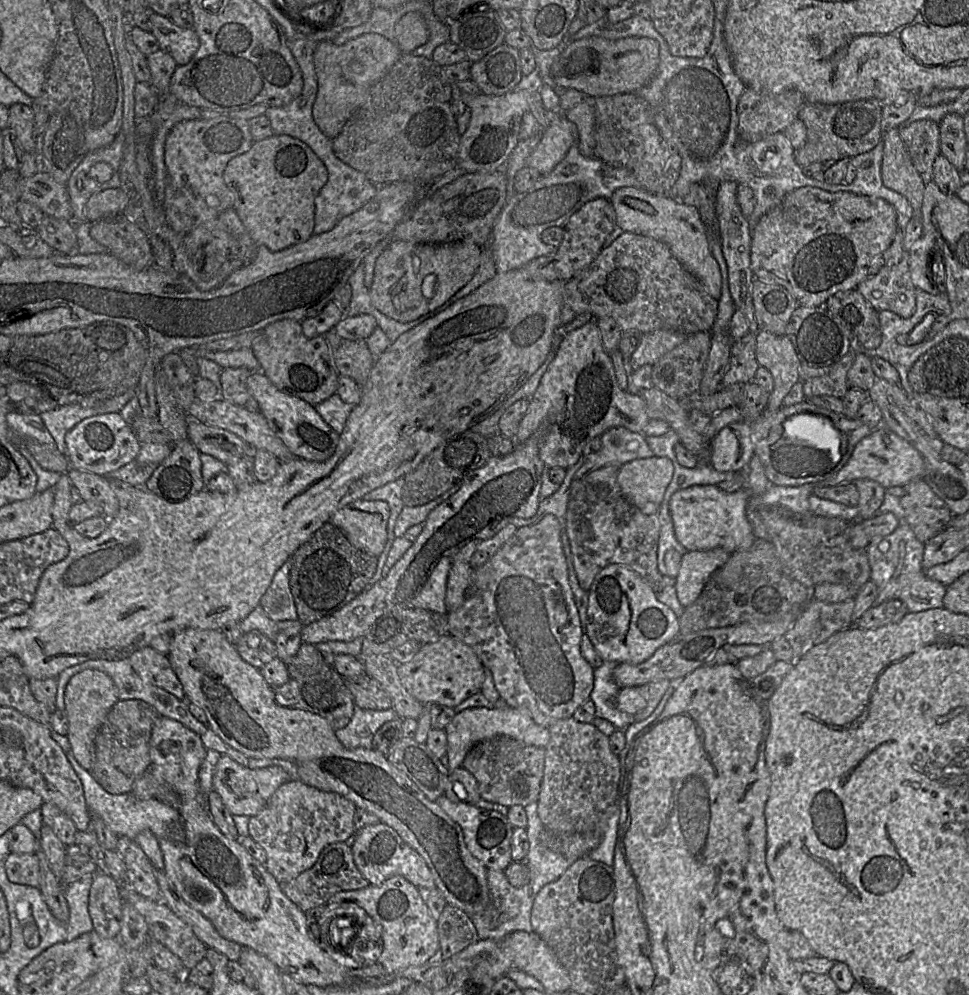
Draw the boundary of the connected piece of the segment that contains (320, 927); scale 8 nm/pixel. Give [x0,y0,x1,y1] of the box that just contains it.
[310,904,367,941]

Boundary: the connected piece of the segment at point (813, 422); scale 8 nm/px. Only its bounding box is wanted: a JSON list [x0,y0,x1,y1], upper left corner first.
[781,412,844,453]

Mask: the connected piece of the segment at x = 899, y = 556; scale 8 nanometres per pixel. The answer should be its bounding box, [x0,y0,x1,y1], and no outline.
[867,487,947,613]

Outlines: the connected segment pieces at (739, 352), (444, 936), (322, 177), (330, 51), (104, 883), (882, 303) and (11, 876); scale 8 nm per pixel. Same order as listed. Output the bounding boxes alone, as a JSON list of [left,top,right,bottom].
[[723,332,760,386],[437,904,480,960],[223,134,328,252],[312,33,401,139],[88,871,123,938],[856,229,916,318],[5,853,40,887]]

